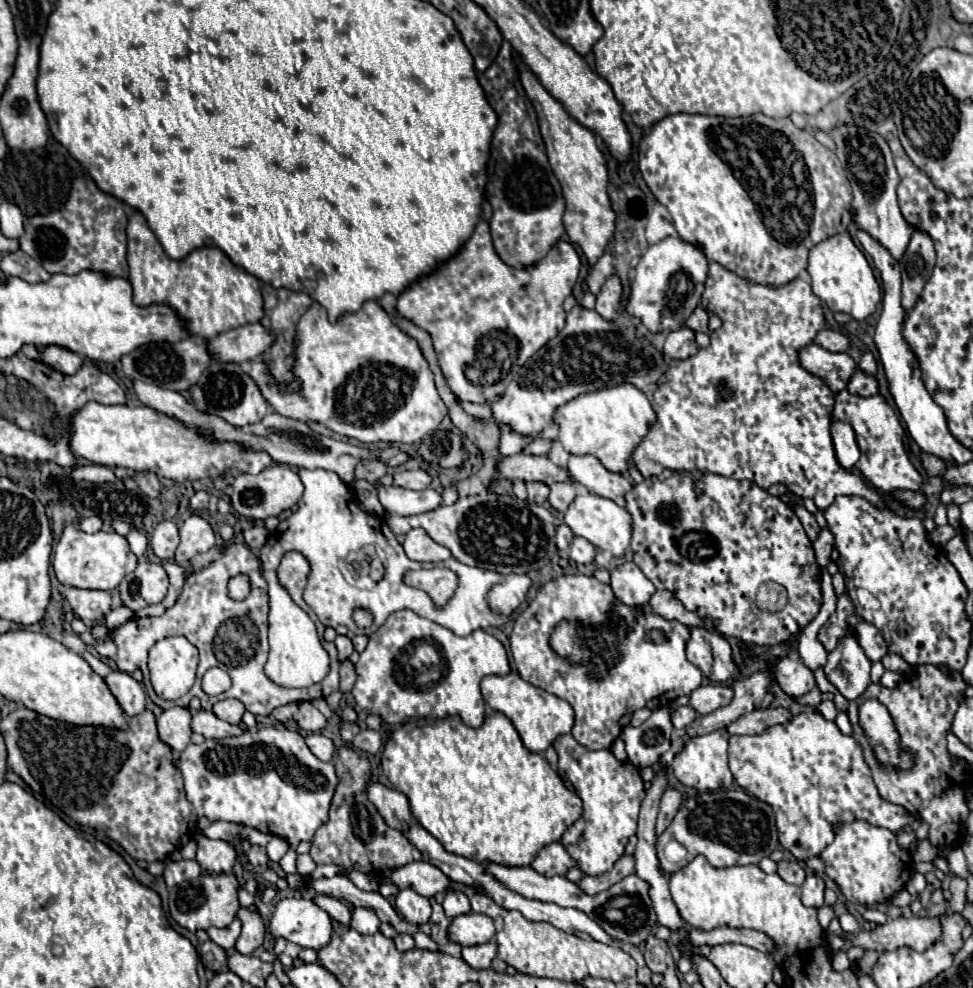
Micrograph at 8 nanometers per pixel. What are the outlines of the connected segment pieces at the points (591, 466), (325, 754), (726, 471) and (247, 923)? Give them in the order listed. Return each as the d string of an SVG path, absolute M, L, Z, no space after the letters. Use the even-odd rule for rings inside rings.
M571 454L567 468L571 472L571 478L581 486L585 486L587 490L595 492L597 496L609 498L619 506L625 506L625 494L633 488L631 480L621 474L609 472L599 458L589 454L585 456Z
M319 732L307 734L307 736L305 736L305 742L307 742L309 750L311 750L319 760L323 760L323 762L331 762L331 760L333 760L335 746L333 746L333 742L331 742L327 736L323 736L323 734L319 734Z
M711 262L701 306L715 312L723 324L719 330L711 332L711 344L699 348L695 356L687 360L667 358L669 372L659 380L659 388L653 394L657 424L633 454L637 470L645 478L661 474L663 470L697 470L701 474L717 472L727 478L751 480L763 490L773 484L785 484L793 494L811 498L821 512L825 512L840 495L859 496L877 508L885 508L881 496L871 490L859 474L841 468L835 460L829 434L835 394L821 378L799 364L799 348L805 348L809 340L825 328L823 306L811 292L809 280L795 278L785 286L773 288L767 284L747 282L721 264Z
M241 908L237 918L241 920L243 924L243 930L241 930L241 936L235 944L235 948L241 952L241 954L247 954L247 956L253 956L257 948L261 948L263 944L263 936L265 936L265 922L263 918L259 916L259 912L253 912L249 908Z

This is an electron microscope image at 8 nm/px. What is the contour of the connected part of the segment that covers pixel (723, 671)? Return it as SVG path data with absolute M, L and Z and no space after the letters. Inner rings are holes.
M703 626L689 630L691 634L685 644L685 652L691 664L695 664L711 680L723 680L729 684L739 678L731 646L719 632Z

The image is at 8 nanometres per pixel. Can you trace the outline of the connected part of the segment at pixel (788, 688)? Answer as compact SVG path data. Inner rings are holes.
M789 656L777 660L773 672L775 672L777 684L789 696L803 696L817 686L813 672L801 660L795 660Z

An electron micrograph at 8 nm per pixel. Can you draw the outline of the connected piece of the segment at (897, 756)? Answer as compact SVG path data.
M873 698L865 700L859 708L859 720L881 764L897 766L897 768L913 766L913 756L909 752L899 750L899 734L893 726L893 718L889 716L883 704L879 704Z

